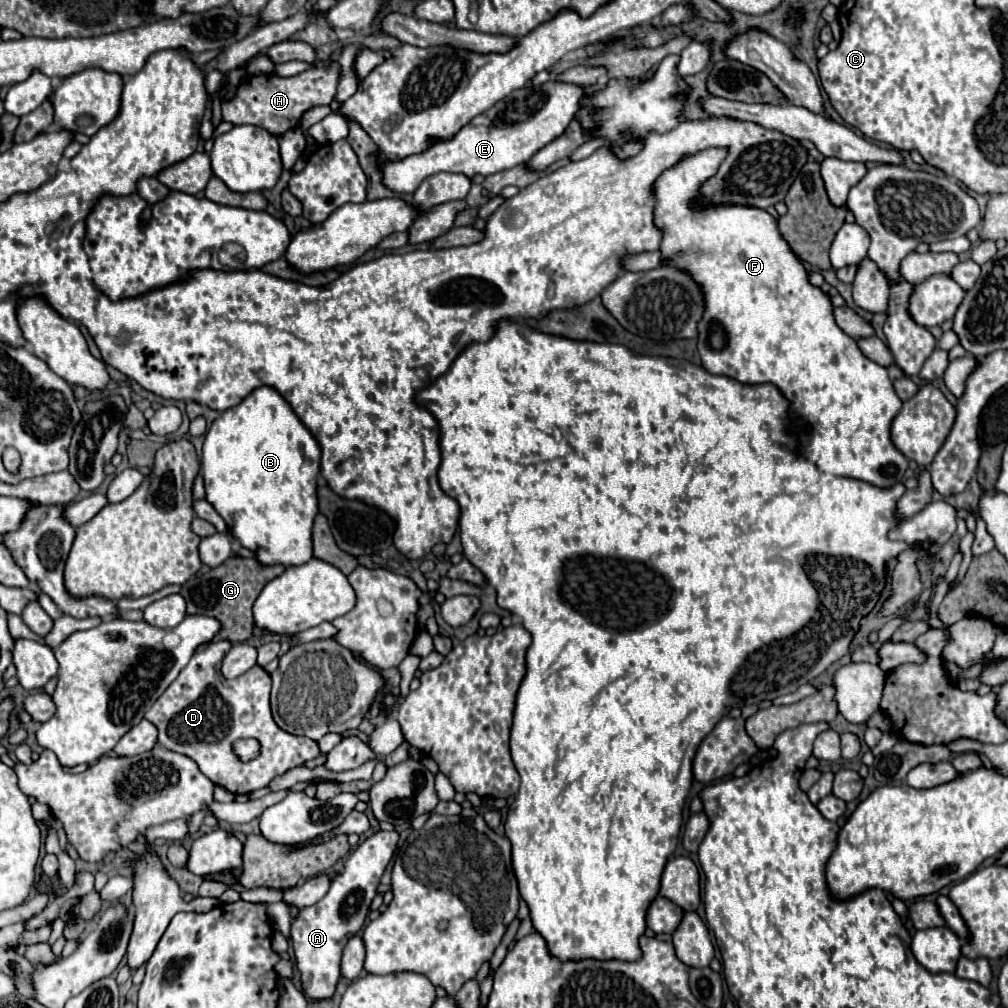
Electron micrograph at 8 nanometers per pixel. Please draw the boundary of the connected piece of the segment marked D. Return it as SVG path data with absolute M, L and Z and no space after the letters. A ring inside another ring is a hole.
M219 640L193 654L189 664L155 700L145 718L157 726L161 746L193 758L211 782L237 796L265 788L277 776L283 776L295 766L303 766L321 752L315 740L287 734L275 724L269 706L271 676L261 666L253 666L235 680L223 678L221 660L229 650L231 642ZM239 738L257 738L261 742L259 758L241 762L233 754L233 742Z

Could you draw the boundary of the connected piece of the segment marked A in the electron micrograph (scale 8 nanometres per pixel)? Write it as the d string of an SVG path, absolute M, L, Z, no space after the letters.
M379 830L367 840L363 840L345 860L345 868L331 882L329 892L313 906L303 908L293 926L291 926L291 942L297 958L297 968L301 972L301 984L311 998L331 998L341 976L339 964L341 954L347 940L357 934L369 914L369 904L377 894L379 880L385 872L385 866L395 854L399 840L397 830Z

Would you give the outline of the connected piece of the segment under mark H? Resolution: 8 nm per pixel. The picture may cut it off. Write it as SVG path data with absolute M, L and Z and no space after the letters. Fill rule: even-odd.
M329 62L323 68L313 68L307 72L301 72L291 78L281 78L277 74L263 74L263 76L247 76L237 86L237 94L221 104L223 120L231 124L253 124L259 126L273 136L281 136L291 128L299 126L301 116L313 108L313 106L327 106L333 96L337 94L337 84L341 78L341 66L339 62Z

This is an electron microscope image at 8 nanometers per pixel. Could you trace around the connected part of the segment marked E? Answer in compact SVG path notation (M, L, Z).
M549 80L541 86L529 84L525 88L513 90L513 94L509 94L507 98L493 104L477 118L473 118L473 122L469 122L469 126L463 126L453 138L447 138L445 142L431 142L429 150L423 150L421 154L411 154L409 158L389 162L377 150L375 156L379 172L383 176L381 182L395 194L413 194L425 178L437 172L459 172L473 180L473 176L477 174L489 176L525 164L537 150L541 150L545 144L549 144L553 138L559 138L565 132L567 124L573 120L579 108L581 96L593 94L601 88L603 84L579 88L573 84Z

